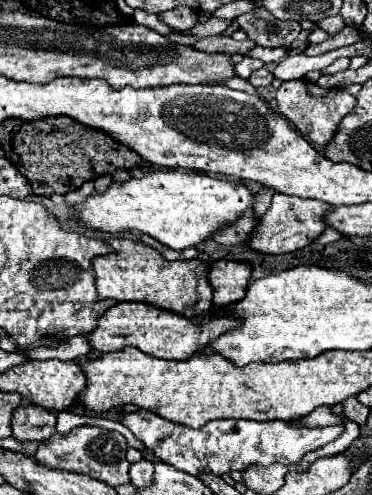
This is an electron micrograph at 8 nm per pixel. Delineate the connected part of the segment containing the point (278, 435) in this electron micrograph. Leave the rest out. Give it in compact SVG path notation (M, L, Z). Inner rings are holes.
M119 410L119 420L125 424L135 438L139 438L159 460L165 464L189 472L213 472L227 474L231 470L245 470L251 464L269 466L273 462L299 462L301 456L309 450L317 450L319 446L335 440L343 428L341 426L325 426L325 428L293 428L289 422L247 422L247 420L211 420L201 428L189 428L183 424L171 424L157 414L147 410L123 412Z

